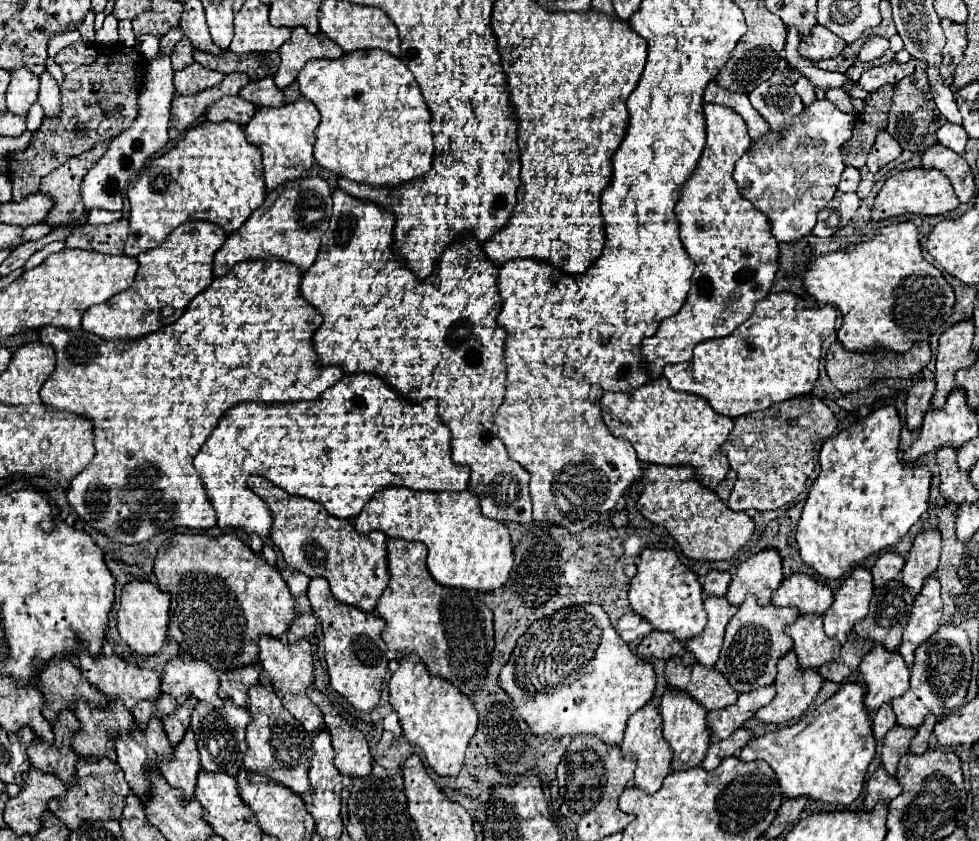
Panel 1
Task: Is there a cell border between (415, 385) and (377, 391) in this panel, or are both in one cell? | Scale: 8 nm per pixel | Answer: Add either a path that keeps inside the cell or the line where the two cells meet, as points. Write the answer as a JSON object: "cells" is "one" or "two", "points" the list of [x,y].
{"cells":"two","points":[[358,372],[378,375],[390,389],[393,389],[393,392],[402,395],[409,402],[421,403],[426,399],[435,399],[438,402]]}

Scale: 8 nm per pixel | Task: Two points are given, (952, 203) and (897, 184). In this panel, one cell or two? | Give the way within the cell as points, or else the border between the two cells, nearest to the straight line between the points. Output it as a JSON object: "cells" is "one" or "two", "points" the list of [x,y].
{"cells":"one","points":[[935,203]]}

